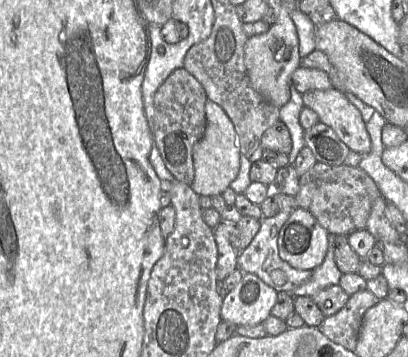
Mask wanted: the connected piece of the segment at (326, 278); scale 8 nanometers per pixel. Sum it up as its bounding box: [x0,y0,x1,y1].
[286,233,342,297]

